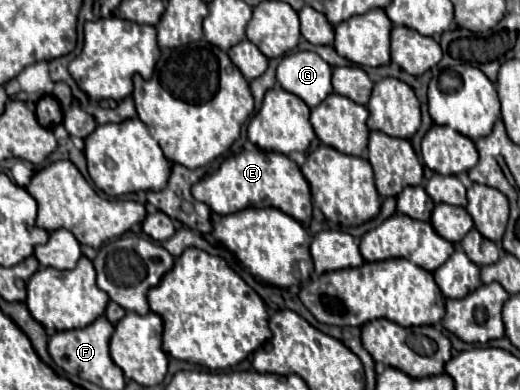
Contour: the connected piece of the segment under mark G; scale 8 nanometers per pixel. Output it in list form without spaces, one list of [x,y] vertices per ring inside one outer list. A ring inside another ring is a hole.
[[[315,52],[283,56],[277,68],[277,82],[283,90],[299,96],[309,108],[315,108],[333,92],[331,66]]]

